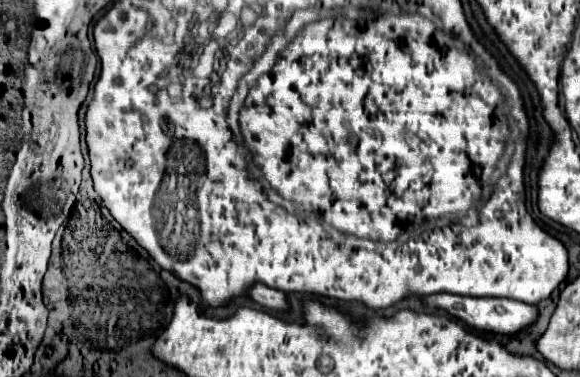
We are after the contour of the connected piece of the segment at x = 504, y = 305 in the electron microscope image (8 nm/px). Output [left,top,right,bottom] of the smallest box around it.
[424,293,538,335]

